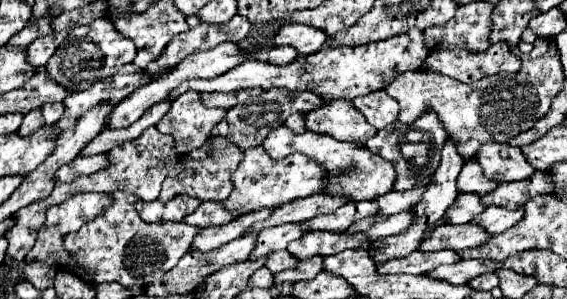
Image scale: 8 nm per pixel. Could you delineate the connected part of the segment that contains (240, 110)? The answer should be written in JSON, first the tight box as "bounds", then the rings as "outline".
{"bounds":[211,89,323,151],"outline":[[[269,89],[265,91],[263,95],[257,95],[257,97],[249,97],[243,105],[235,105],[227,111],[227,115],[223,117],[223,121],[219,125],[215,125],[213,129],[213,135],[211,137],[227,137],[231,139],[233,145],[237,145],[241,151],[245,149],[251,149],[251,147],[257,147],[263,143],[263,139],[271,133],[271,129],[277,129],[279,125],[283,125],[283,121],[291,115],[291,113],[307,113],[315,107],[323,105],[323,99],[317,97],[315,93],[311,91],[287,91],[287,89]]]}

